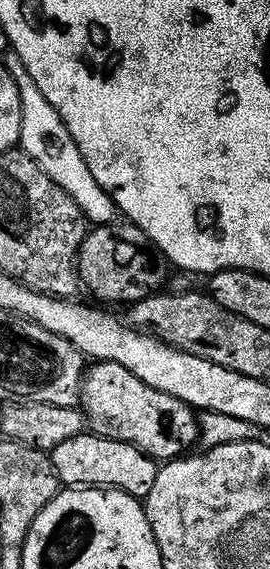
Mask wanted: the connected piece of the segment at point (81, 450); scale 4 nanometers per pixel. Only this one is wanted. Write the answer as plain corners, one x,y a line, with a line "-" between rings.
91,431
74,435
74,439
66,439
66,443
58,443
58,447
50,450
50,456
61,486
120,489
137,499
148,496
150,487
154,487
154,475
158,468
157,462
138,447
100,437

